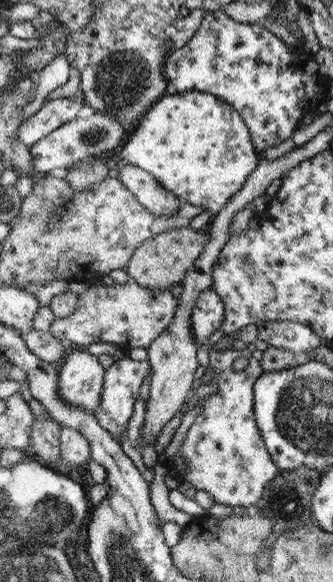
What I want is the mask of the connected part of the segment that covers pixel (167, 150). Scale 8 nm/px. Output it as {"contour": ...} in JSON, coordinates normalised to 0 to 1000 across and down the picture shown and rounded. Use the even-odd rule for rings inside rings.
{"contour":[[[508,158],[450,187],[438,203],[411,213],[387,246],[366,259],[366,277],[405,282],[474,306],[541,344],[637,361],[637,375],[670,361],[742,313],[775,282],[775,268],[751,244],[751,222],[709,189],[637,160]]]}

